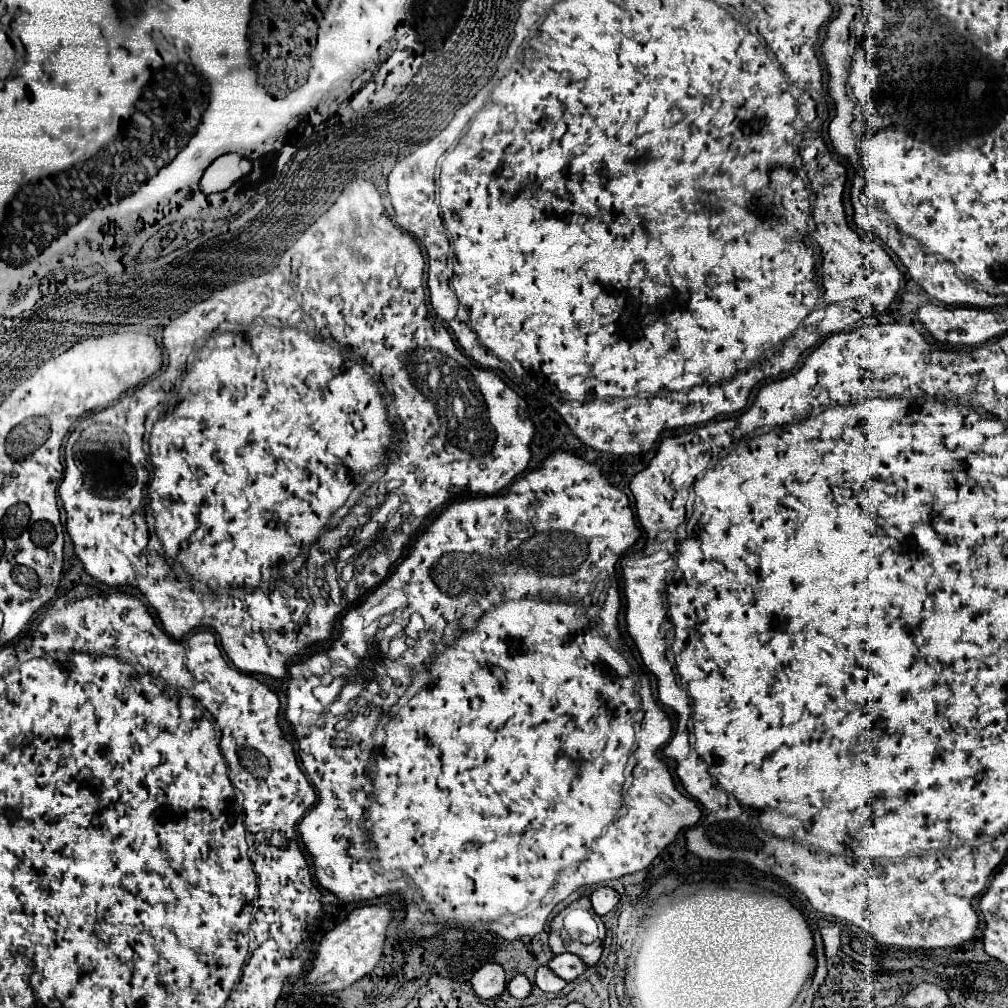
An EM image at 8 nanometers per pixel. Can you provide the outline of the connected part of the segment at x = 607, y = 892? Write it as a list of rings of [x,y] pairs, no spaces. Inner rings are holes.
[[[599,887],[599,889],[595,889],[595,891],[591,893],[589,899],[591,899],[593,911],[595,911],[599,917],[603,917],[603,915],[607,915],[607,913],[617,905],[619,895],[617,895],[617,891],[613,891],[613,889],[609,889],[609,887]]]

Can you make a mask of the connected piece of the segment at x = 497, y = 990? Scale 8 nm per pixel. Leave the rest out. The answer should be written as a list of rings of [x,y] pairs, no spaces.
[[[487,963],[481,969],[477,969],[471,977],[471,987],[475,991],[475,995],[481,1001],[487,999],[495,999],[503,993],[505,989],[505,973],[503,967],[497,963]]]

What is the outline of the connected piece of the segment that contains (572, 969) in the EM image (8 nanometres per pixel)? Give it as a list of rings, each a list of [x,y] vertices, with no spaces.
[[[561,953],[561,955],[555,955],[547,967],[551,967],[551,971],[565,979],[565,981],[573,981],[577,979],[583,971],[585,971],[585,963],[577,957],[577,955],[571,955],[571,953]]]

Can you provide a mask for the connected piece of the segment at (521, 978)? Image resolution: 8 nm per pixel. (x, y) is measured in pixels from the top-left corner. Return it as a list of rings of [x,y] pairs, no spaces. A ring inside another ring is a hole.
[[[515,975],[511,979],[511,983],[507,985],[507,991],[511,997],[517,997],[517,999],[525,999],[531,995],[531,981],[525,977],[525,975]]]

